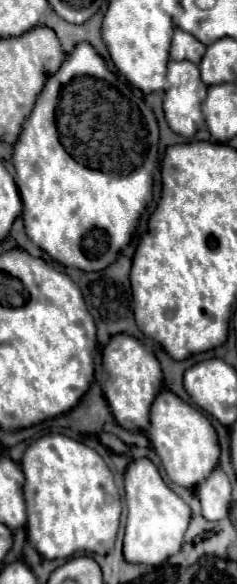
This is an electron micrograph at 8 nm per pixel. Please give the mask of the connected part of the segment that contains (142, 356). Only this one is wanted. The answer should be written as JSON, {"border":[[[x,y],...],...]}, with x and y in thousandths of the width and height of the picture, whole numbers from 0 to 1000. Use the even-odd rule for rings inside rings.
{"border":[[[485,572],[451,589],[451,616],[435,596],[435,630],[451,637],[435,671],[485,719],[536,736],[612,740],[629,733],[629,699],[688,661],[688,637],[671,616],[570,575]]]}

